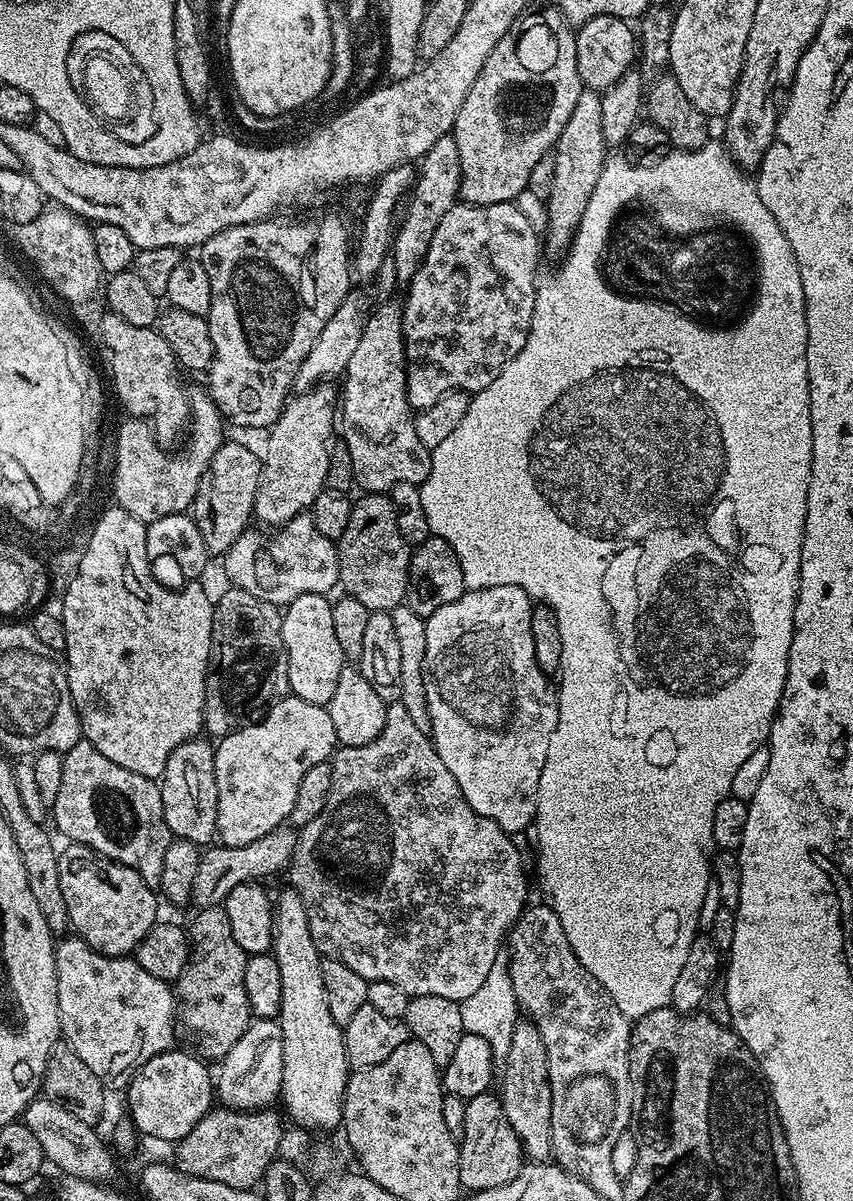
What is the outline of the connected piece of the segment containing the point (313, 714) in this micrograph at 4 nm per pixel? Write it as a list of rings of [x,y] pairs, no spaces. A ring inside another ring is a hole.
[[[289,694],[275,701],[260,718],[257,724],[245,723],[228,736],[219,737],[215,745],[214,774],[218,782],[216,834],[219,843],[226,848],[250,846],[250,842],[258,842],[258,838],[281,827],[289,819],[306,772],[327,761],[338,748],[334,722],[330,722],[330,714],[323,704],[306,702]]]

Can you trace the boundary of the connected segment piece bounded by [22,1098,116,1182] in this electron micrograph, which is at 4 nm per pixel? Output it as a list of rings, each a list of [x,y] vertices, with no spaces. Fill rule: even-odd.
[[[46,1098],[31,1100],[23,1114],[22,1122],[30,1130],[30,1134],[38,1138],[45,1161],[61,1168],[65,1177],[97,1182],[111,1181],[108,1179],[116,1172],[116,1160],[112,1157],[113,1151],[104,1146],[103,1138],[96,1133],[97,1129],[93,1125],[74,1118],[74,1114],[62,1110],[62,1106]]]

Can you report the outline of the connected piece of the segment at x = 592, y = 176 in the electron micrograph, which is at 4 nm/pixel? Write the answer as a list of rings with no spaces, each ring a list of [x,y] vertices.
[[[596,90],[581,91],[574,111],[562,126],[562,134],[554,149],[554,186],[546,201],[546,248],[552,252],[567,253],[576,238],[576,231],[582,222],[582,214],[590,202],[590,194],[598,188],[598,178],[604,171],[604,162],[609,159],[610,148],[602,134],[601,93]]]

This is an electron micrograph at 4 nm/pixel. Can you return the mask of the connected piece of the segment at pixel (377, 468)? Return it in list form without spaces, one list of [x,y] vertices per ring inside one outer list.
[[[384,302],[376,313],[364,321],[362,338],[358,338],[358,347],[348,363],[348,369],[342,373],[342,441],[349,448],[353,463],[353,478],[357,485],[364,487],[368,494],[384,494],[398,482],[410,482],[421,485],[430,474],[432,453],[422,446],[416,429],[416,416],[408,401],[406,390],[406,362],[404,361],[404,309],[399,303]]]

